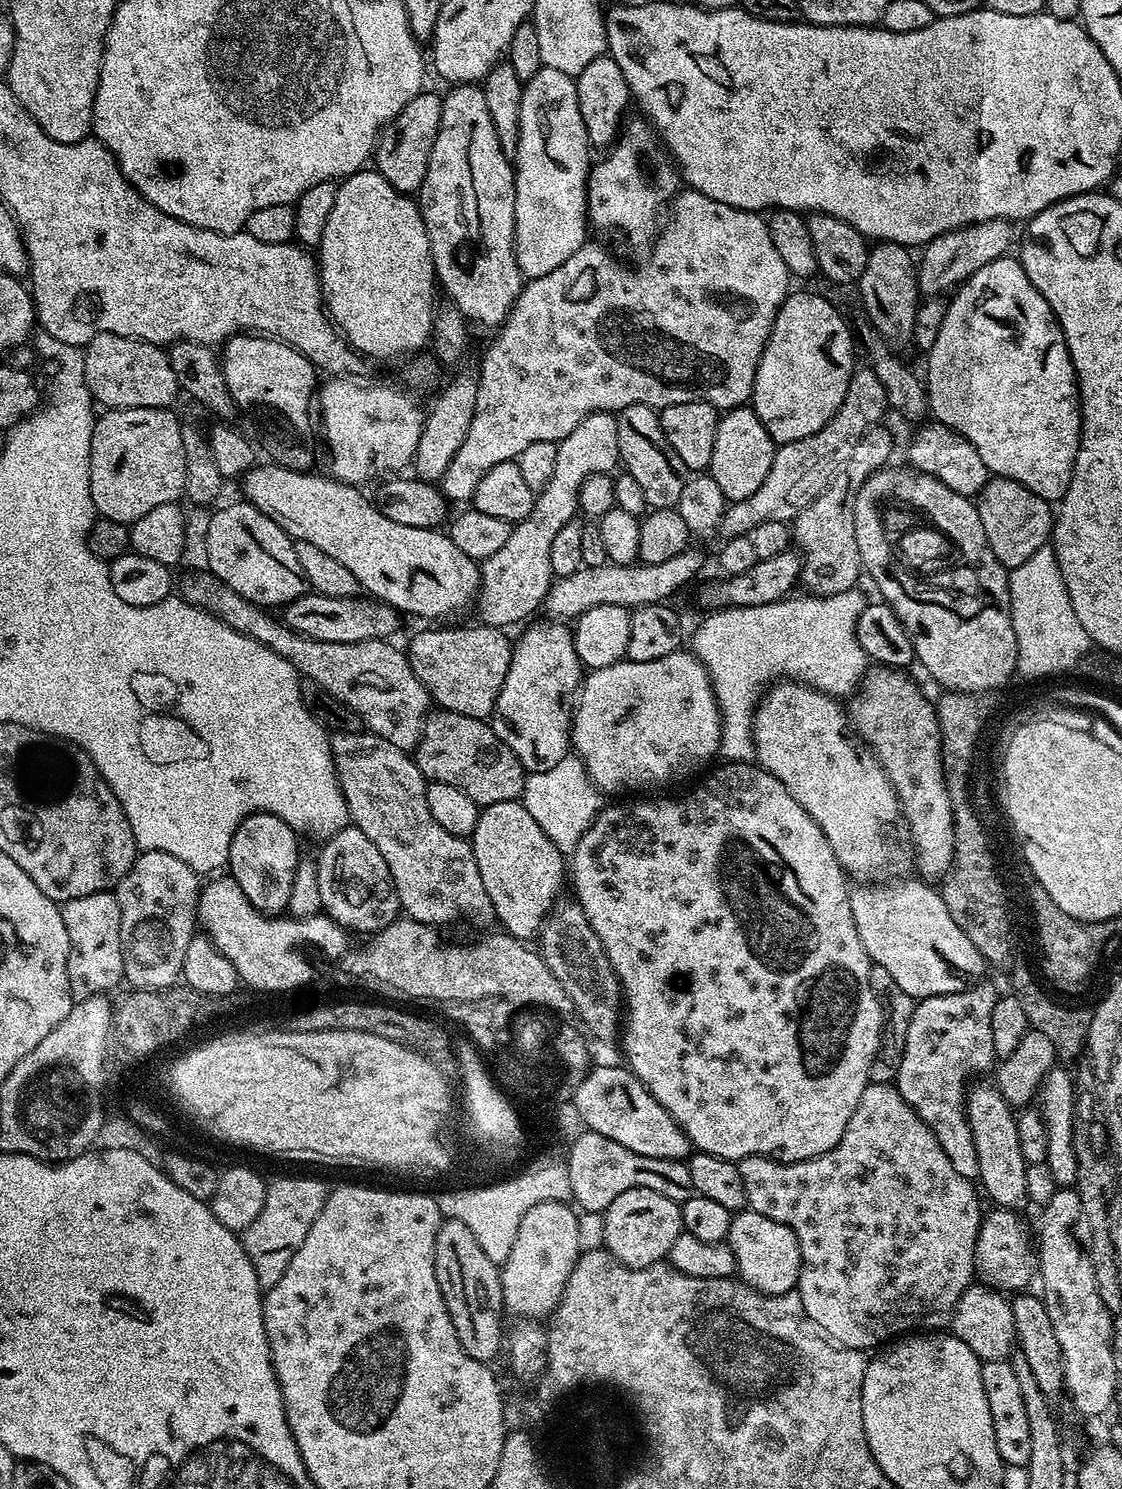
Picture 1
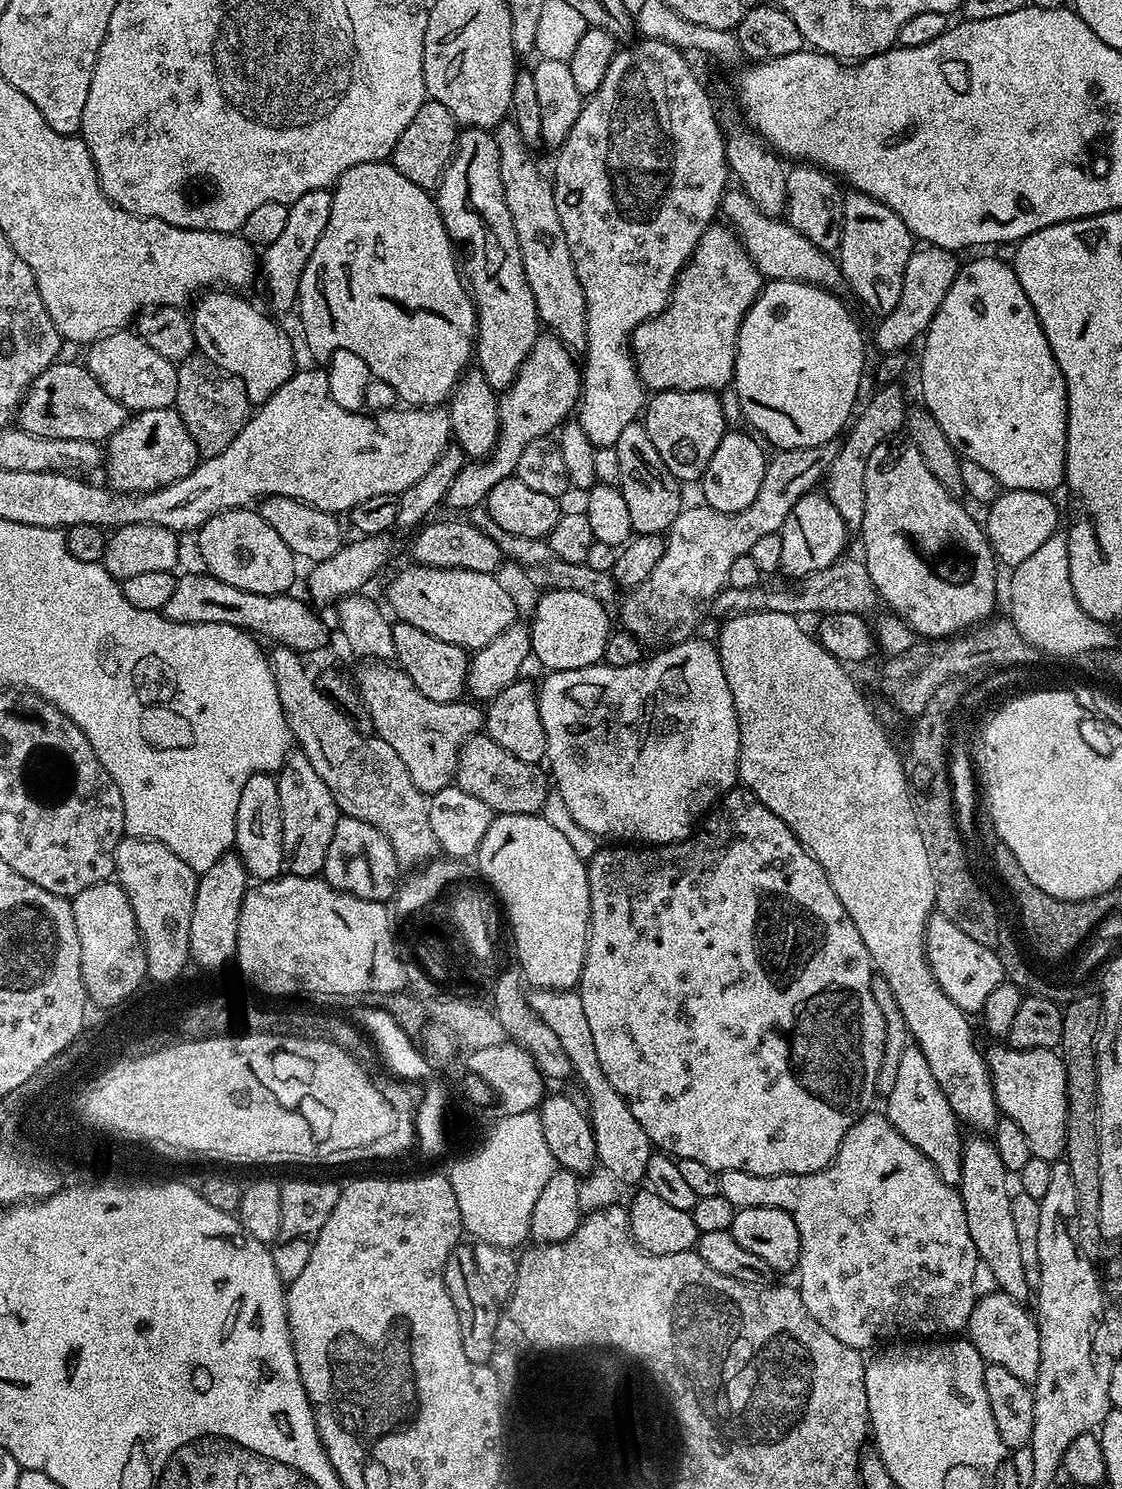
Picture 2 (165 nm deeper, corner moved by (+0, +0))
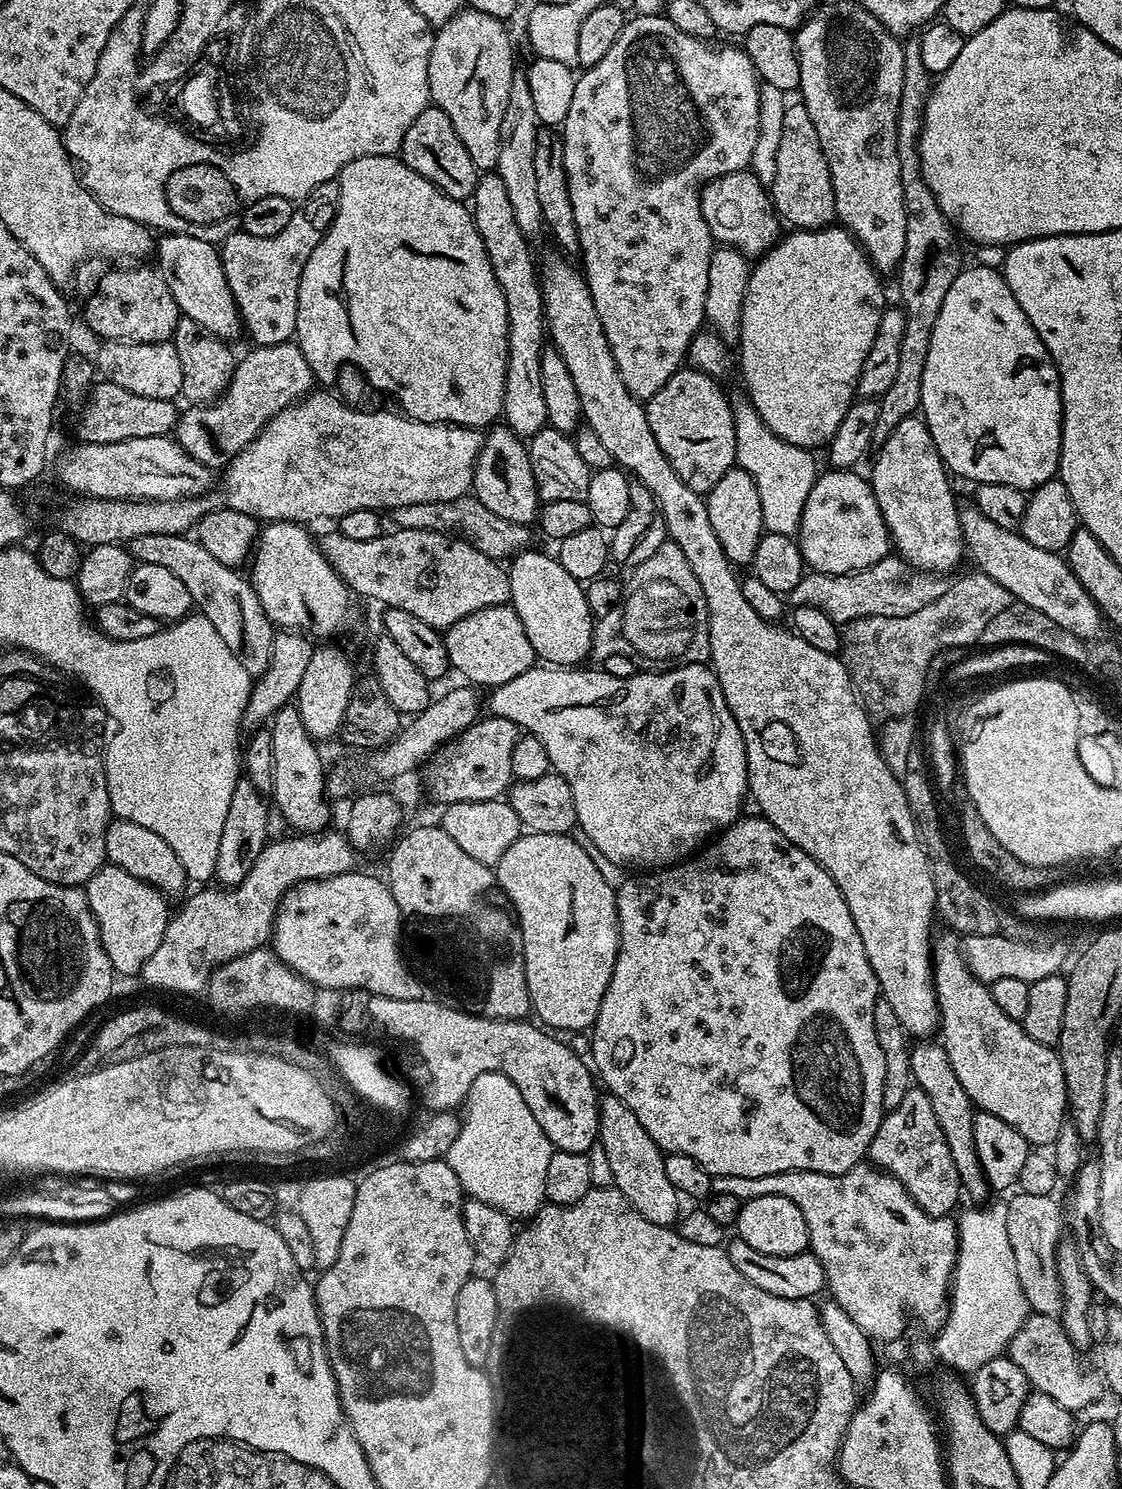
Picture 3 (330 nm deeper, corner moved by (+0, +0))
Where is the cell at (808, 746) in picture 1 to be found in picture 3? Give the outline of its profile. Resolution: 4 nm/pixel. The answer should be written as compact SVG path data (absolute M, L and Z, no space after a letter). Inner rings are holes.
M555 254L556 256L548 256L545 258L544 261L539 261L538 264L538 279L540 282L540 297L544 299L544 319L546 321L546 332L547 335L550 337L550 344L551 347L556 348L558 350L558 354L562 354L562 362L566 362L567 369L570 370L570 379L574 381L574 386L578 390L578 398L582 401L582 414L584 415L583 423L586 425L587 428L590 430L594 430L594 434L598 434L598 439L602 441L603 444L606 445L606 451L610 453L613 458L613 461L619 467L623 468L625 472L631 474L635 479L642 485L646 486L646 490L650 490L650 494L654 494L654 498L656 499L656 504L660 508L660 513L662 514L662 518L664 519L664 531L666 533L667 539L678 546L678 550L682 550L682 554L686 554L686 562L690 562L690 570L694 570L694 578L698 578L698 586L702 586L702 594L706 598L706 610L708 611L708 629L710 630L710 667L713 674L718 678L718 686L722 690L722 694L726 698L726 706L730 710L730 714L734 714L734 722L738 722L738 730L742 734L742 742L746 746L746 758L748 759L748 791L750 793L751 799L756 799L756 804L758 807L759 815L763 816L765 820L769 820L772 825L774 825L777 830L783 834L786 838L790 838L790 842L794 842L794 846L798 846L803 852L806 854L810 854L810 858L814 858L814 862L818 862L822 867L825 868L826 871L830 874L830 878L834 878L834 882L838 886L838 890L842 890L842 894L846 898L846 906L850 906L850 918L854 918L854 926L858 926L858 934L862 938L862 946L866 946L866 958L870 958L870 966L874 970L874 974L878 978L878 982L880 983L880 994L883 1000L886 1002L890 1002L890 1006L894 1009L894 1015L898 1017L898 1022L902 1022L902 1026L904 1027L904 1031L908 1033L909 1037L912 1038L928 1038L928 1036L937 1031L940 1026L940 1007L938 1006L938 1002L936 1001L936 986L932 983L932 945L934 943L934 931L932 932L932 916L933 920L934 917L937 915L936 910L936 891L934 890L934 878L932 877L932 865L930 863L930 857L920 839L920 833L916 827L916 817L913 816L912 811L910 810L910 806L908 805L908 799L906 798L906 794L904 793L904 786L901 780L901 777L895 776L893 772L891 772L888 767L886 766L886 762L882 758L882 754L880 753L880 746L878 743L878 736L877 733L874 731L874 724L873 721L870 719L867 712L864 711L864 705L860 703L853 687L852 687L852 679L848 677L848 671L846 670L846 666L844 665L843 659L839 655L831 656L830 654L826 654L826 650L818 650L815 646L810 646L810 642L806 642L801 636L796 635L795 632L789 630L787 627L779 628L781 625L779 623L773 622L771 620L764 620L761 618L758 613L754 610L754 606L750 606L750 602L746 602L746 597L742 594L742 590L740 589L740 580L738 576L735 576L732 571L734 571L733 565L730 561L726 558L726 554L722 550L722 542L718 542L718 538L714 534L714 526L710 526L710 514L708 513L708 506L705 500L705 497L701 495L699 492L695 492L694 490L690 490L690 486L686 486L686 482L682 482L682 478L678 478L678 474L674 470L674 466L670 466L670 462L666 458L666 454L662 454L662 446L658 446L658 438L654 438L654 430L650 430L650 422L648 421L648 414L645 408L645 405L641 403L641 401L637 400L635 396L630 394L630 390L626 390L626 382L622 382L622 378L618 374L618 366L614 362L614 354L610 354L610 342L606 342L606 334L602 330L602 318L598 318L598 310L594 310L594 298L590 294L590 290L588 289L588 281L584 279L581 271L576 267L576 269L570 265L570 263L563 255Z

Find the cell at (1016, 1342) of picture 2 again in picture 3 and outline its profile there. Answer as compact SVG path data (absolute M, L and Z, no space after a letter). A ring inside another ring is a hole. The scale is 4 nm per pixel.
M1029 1315L1028 1321L1020 1327L1018 1334L1014 1334L1014 1338L1009 1342L1006 1355L1014 1362L1014 1366L1022 1369L1022 1374L1026 1374L1029 1385L1035 1391L1050 1394L1050 1398L1054 1398L1054 1402L1058 1402L1058 1406L1066 1406L1066 1410L1070 1410L1073 1414L1080 1414L1083 1408L1090 1407L1099 1398L1100 1392L1102 1393L1101 1377L1093 1369L1092 1373L1080 1361L1081 1353L1072 1343L1072 1339L1066 1334L1063 1324L1057 1317Z

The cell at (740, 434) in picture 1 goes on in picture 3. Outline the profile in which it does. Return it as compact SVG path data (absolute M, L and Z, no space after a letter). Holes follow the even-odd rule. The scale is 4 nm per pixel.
M734 466L717 484L706 493L706 503L710 514L710 526L714 526L714 534L718 542L722 542L722 550L726 558L736 566L751 565L756 543L764 535L762 522L762 502L758 499L758 486L754 486L754 478L746 474L739 466Z

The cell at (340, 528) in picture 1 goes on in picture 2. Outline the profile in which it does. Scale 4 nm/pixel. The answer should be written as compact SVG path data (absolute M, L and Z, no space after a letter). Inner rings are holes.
M404 568L388 584L388 600L396 611L397 621L418 626L442 642L469 650L486 647L507 627L517 623L516 604L512 596L490 572L465 568Z

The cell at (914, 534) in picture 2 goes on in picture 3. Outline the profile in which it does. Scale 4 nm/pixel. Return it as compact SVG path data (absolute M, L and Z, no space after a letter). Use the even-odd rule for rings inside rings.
M919 415L907 416L902 422L898 422L898 426L894 426L894 434L890 434L890 438L879 445L877 452L880 453L872 464L870 483L895 551L914 568L931 570L937 574L947 573L947 568L954 567L959 562L960 555L965 555L966 549L960 529L960 508L952 493L953 481L934 446L934 438L930 438L930 430Z

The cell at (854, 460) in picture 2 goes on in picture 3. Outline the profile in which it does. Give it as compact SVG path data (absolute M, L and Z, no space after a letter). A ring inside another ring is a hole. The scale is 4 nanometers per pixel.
M912 38L904 44L904 77L902 78L902 98L896 123L896 153L900 159L902 174L902 194L906 206L906 250L898 269L900 276L900 300L906 318L906 334L902 334L902 350L898 361L898 375L890 385L890 390L879 397L878 422L874 425L873 445L879 446L894 434L894 426L907 416L917 415L922 398L922 370L926 366L926 354L930 351L930 334L934 334L934 322L938 322L938 310L954 278L962 270L960 264L960 244L958 233L952 223L942 214L930 186L920 173L920 129L924 118L924 103L932 92L933 73L926 70L922 62L919 39Z

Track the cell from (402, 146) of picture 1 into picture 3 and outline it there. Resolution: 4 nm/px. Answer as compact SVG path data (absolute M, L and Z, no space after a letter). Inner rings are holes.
M429 106L410 122L410 130L406 130L406 138L402 138L402 146L398 153L410 170L422 174L422 178L429 180L442 194L461 202L471 201L472 192L476 189L478 169L466 154L466 146L462 146L462 138L454 131L454 122L446 118L440 108Z

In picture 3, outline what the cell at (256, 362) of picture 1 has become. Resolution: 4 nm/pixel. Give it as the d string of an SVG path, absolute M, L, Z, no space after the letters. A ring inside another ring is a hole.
M170 232L159 237L154 260L157 260L158 271L170 294L174 294L174 302L178 302L181 317L193 319L209 334L225 342L233 342L242 336L240 311L226 282L219 247L213 241Z

